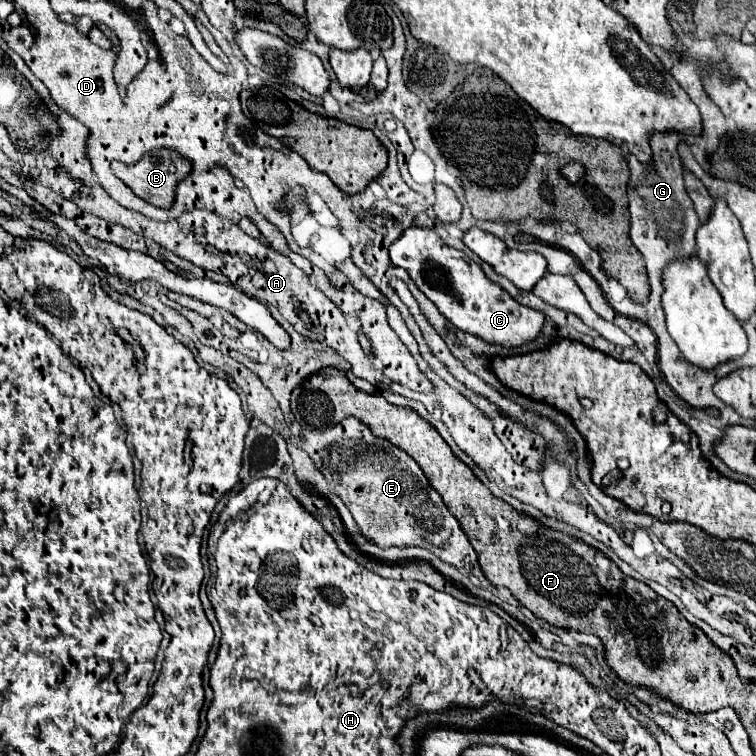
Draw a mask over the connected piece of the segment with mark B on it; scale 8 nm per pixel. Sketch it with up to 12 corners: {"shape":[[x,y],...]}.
{"shape":[[155,150],[135,166],[111,162],[139,198],[171,208],[187,160]]}

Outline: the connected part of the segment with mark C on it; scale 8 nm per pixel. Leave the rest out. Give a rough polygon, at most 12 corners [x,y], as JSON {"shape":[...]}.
{"shape":[[415,226],[395,266],[451,324],[489,344],[535,340],[543,312]]}

